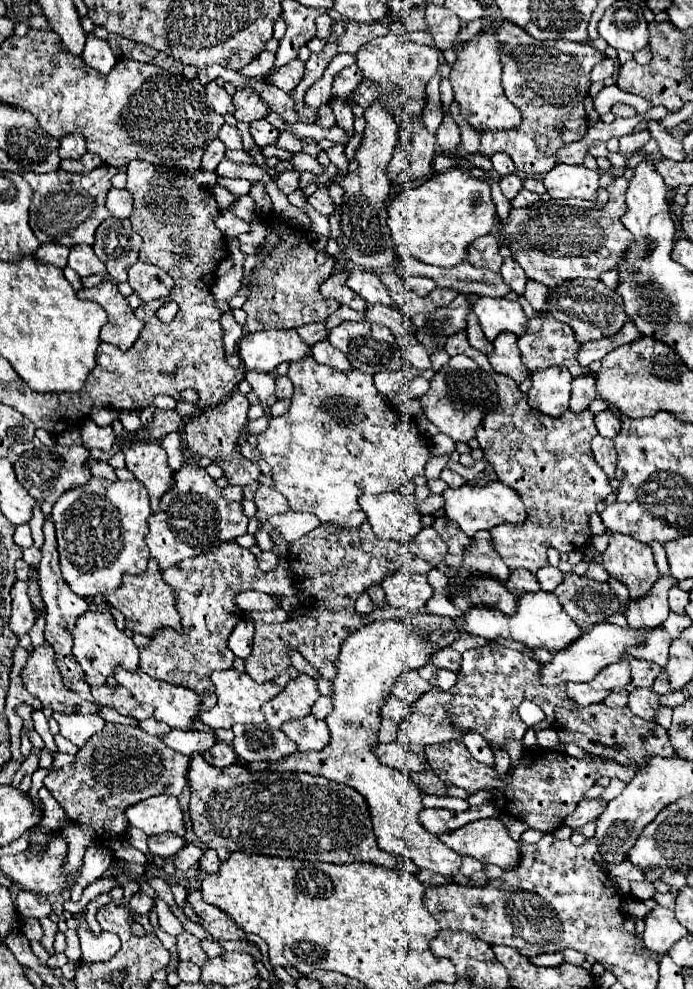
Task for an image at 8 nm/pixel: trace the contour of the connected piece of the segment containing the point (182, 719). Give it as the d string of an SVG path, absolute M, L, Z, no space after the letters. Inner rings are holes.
M116 670L114 672L114 678L118 680L120 686L128 688L134 696L134 700L138 704L150 704L154 706L154 714L152 718L154 720L160 720L160 722L166 722L168 726L172 728L178 728L178 730L192 730L192 724L198 716L198 706L200 706L200 696L194 694L192 690L184 688L184 686L174 686L174 684L168 684L168 682L158 682L154 678L150 678L148 674L130 674L128 670Z

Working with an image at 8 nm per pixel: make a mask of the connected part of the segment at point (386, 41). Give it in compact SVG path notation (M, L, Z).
M388 32L386 36L374 38L370 42L366 42L358 52L356 52L356 64L362 70L362 74L374 82L378 82L378 88L382 90L392 90L392 84L396 84L398 94L394 96L382 96L378 100L382 100L382 104L390 110L390 114L396 112L406 112L412 118L418 116L426 104L426 96L424 96L424 88L428 84L428 80L436 74L438 68L438 50L430 48L430 46L422 46L412 42L406 34L394 34Z

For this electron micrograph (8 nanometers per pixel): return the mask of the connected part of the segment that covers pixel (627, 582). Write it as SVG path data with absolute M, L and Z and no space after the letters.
M612 534L610 546L602 558L608 574L630 590L630 598L648 594L654 582L660 578L652 548L626 534Z

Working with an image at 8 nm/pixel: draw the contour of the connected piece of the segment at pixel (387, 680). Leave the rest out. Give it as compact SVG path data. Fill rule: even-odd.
M420 616L410 622L376 620L374 624L368 624L366 628L350 634L336 658L336 676L332 680L330 696L332 712L324 718L331 734L330 746L320 752L296 752L280 758L280 764L276 760L270 764L272 770L308 772L358 790L368 802L374 834L378 846L384 852L406 856L420 870L426 868L442 876L454 876L462 866L462 856L442 844L438 836L424 830L418 822L418 812L424 808L418 786L410 780L408 774L380 764L372 752L378 742L376 734L380 728L380 704L388 698L404 672L416 670L430 660L430 642L418 634L418 626L434 622L440 626L456 626L452 618Z

